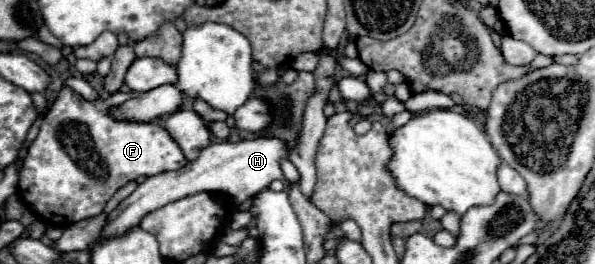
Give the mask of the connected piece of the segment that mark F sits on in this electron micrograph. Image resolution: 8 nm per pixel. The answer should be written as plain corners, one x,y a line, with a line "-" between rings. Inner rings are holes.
64,86
46,112
36,140
24,158
18,182
20,198
42,220
60,228
96,216
98,208
130,180
178,170
186,164
180,146
158,122
114,120
108,110
96,108
72,88

